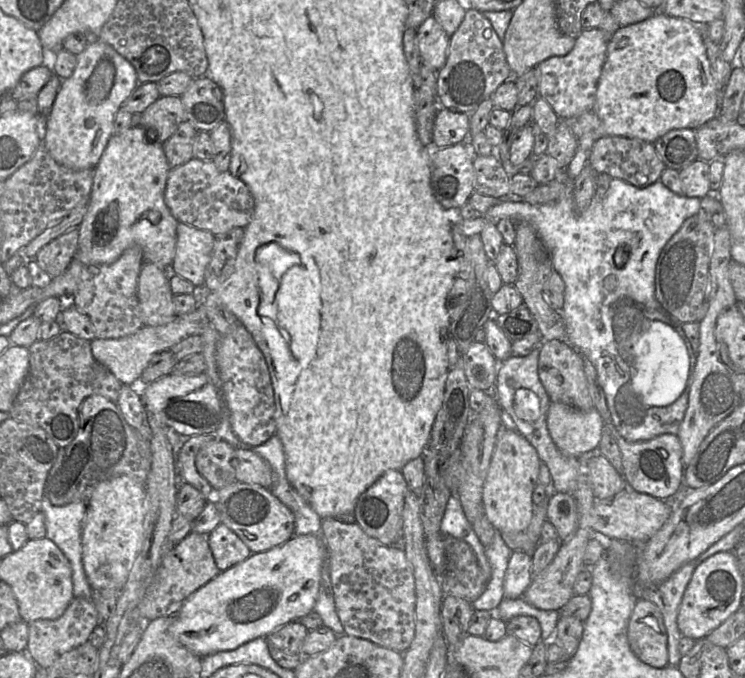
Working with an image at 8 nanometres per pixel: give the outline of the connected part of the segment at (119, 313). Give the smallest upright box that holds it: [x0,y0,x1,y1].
[71,245,145,339]

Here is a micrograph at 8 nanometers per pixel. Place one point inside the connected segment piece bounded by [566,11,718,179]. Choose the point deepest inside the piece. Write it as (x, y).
(657, 77)

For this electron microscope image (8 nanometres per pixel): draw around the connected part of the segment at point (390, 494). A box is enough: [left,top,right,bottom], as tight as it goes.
[354,470,408,548]

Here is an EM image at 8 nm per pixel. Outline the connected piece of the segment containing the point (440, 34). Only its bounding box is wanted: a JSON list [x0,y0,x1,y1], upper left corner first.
[417,16,450,72]

